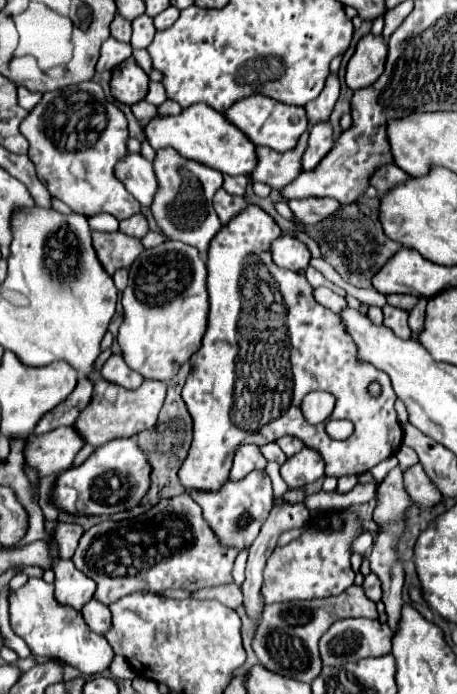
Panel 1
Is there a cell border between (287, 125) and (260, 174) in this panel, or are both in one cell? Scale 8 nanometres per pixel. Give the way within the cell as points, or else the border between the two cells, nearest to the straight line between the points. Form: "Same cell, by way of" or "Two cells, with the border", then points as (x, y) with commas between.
Two cells, with the border (256, 146), (266, 146), (280, 153), (288, 152), (291, 148), (295, 148), (299, 138), (309, 129)

